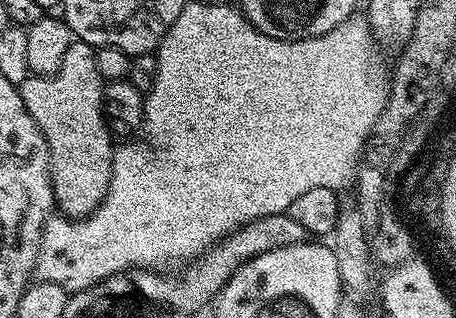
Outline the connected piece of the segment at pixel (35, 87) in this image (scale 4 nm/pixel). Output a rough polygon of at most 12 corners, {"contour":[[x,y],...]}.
{"contour":[[96,47],[18,85],[46,137],[59,214],[110,185],[114,139]]}

